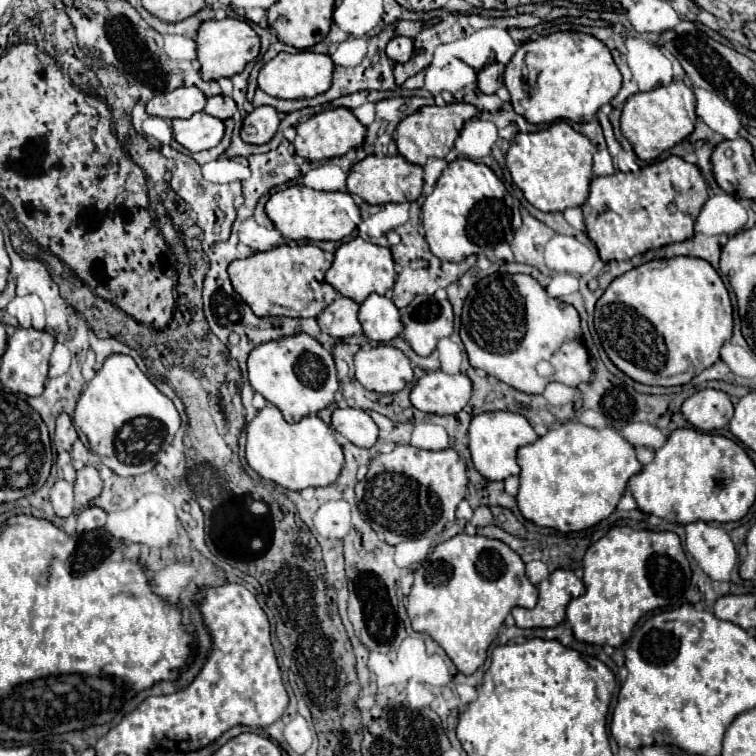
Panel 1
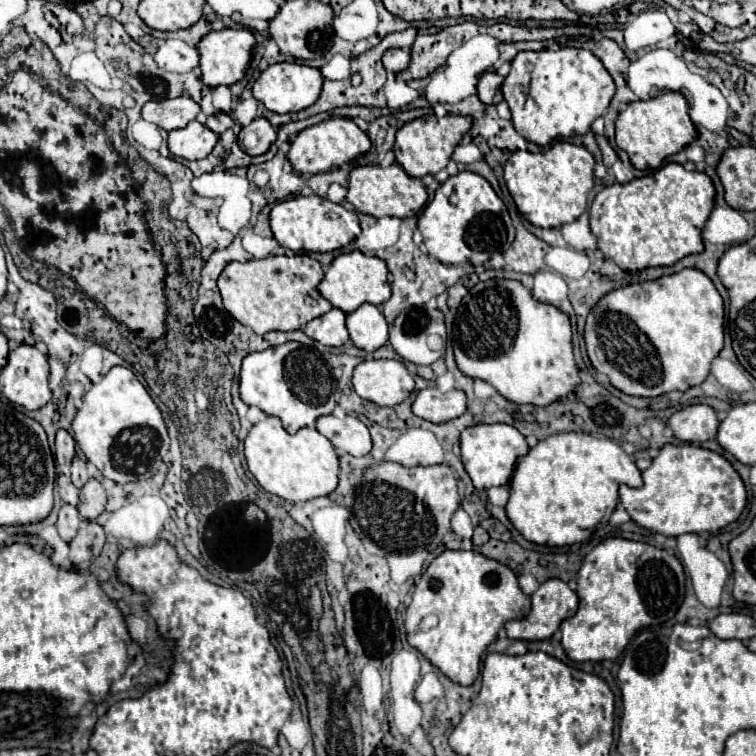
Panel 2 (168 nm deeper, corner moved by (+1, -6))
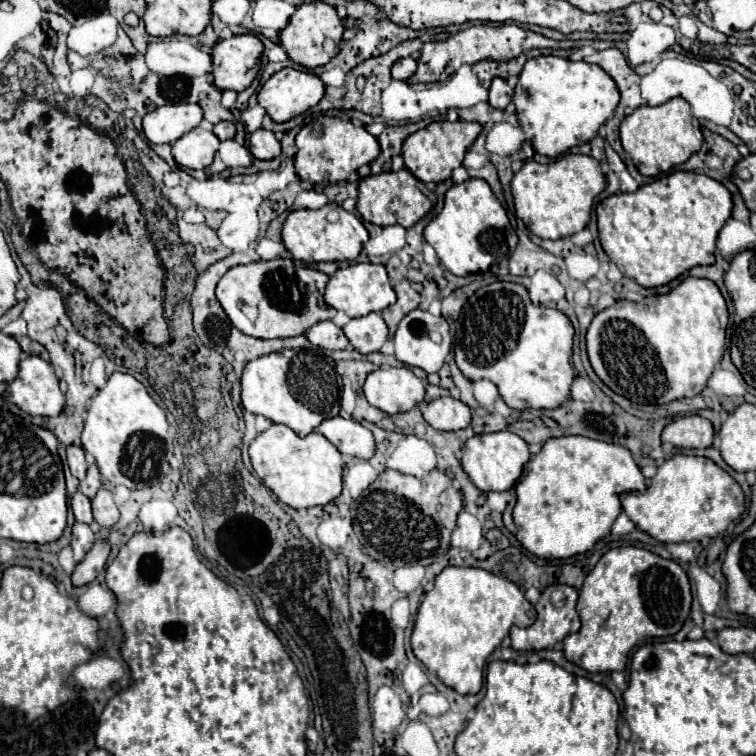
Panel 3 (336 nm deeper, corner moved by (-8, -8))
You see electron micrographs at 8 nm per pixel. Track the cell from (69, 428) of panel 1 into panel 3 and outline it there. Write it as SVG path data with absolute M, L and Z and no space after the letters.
M70 445L66 449L66 455L68 455L68 465L70 465L70 471L74 477L78 479L84 479L86 475L86 461L84 461L84 449L78 447L78 445Z

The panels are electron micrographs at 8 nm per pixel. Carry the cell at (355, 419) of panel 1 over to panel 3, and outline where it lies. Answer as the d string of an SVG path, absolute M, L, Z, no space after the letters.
M332 417L318 425L318 433L322 433L336 449L344 455L354 455L360 459L370 459L374 453L374 437L372 431L362 423L344 417Z

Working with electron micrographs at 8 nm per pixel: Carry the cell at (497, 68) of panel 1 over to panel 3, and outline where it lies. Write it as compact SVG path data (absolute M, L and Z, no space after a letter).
M496 77L490 85L490 99L488 101L496 109L506 109L506 105L512 101L512 93L514 93L512 87L504 79Z

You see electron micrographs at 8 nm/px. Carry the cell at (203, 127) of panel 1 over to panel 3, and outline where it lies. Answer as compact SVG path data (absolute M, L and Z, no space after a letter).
M196 127L172 145L172 155L184 169L204 169L214 161L218 145L220 139L212 131Z

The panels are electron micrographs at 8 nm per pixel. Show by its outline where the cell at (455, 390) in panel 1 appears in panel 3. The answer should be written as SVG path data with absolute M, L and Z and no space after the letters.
M440 397L426 405L424 419L440 431L458 431L470 425L470 409L454 397Z

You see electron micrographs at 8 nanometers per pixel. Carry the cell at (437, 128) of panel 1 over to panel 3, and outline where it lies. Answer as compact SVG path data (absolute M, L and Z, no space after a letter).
M458 119L456 123L434 121L428 127L412 133L412 137L408 137L404 141L404 147L402 147L404 165L422 183L446 181L446 179L450 179L452 171L462 165L462 159L464 159L468 147L476 141L480 131L482 131L482 125L468 123L468 121L462 121L462 119Z

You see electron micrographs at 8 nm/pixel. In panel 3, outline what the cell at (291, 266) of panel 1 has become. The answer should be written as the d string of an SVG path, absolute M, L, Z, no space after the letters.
M272 259L232 267L218 283L216 297L226 315L242 333L274 339L298 337L324 319L334 319L336 309L324 303L324 287L328 275L294 259Z

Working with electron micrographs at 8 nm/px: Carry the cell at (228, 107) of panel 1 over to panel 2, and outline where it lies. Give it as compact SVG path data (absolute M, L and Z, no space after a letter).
M215 113L215 115L211 115L209 119L207 119L207 123L205 123L213 133L223 133L223 131L227 131L229 127L233 127L233 119L227 115L227 113Z

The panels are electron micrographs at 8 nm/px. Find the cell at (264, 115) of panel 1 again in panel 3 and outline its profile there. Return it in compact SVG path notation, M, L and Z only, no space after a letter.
M258 129L250 135L250 153L256 159L274 159L280 155L280 143L272 131Z

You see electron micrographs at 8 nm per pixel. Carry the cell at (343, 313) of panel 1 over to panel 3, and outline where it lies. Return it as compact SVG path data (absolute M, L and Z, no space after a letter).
M320 321L306 333L308 341L322 349L348 349L350 341L344 337L342 327L334 325L332 321Z

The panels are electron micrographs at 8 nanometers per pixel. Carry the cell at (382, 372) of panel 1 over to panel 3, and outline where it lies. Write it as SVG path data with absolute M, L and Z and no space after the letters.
M382 365L366 377L364 395L370 405L394 415L424 401L424 381L408 367Z

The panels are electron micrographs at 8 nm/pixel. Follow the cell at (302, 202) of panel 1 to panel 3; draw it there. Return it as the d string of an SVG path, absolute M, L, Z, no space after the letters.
M326 203L320 209L290 211L282 227L282 241L286 249L292 253L292 257L304 263L344 261L356 259L360 255L364 241L368 241L368 231L354 213L342 209L336 203Z

